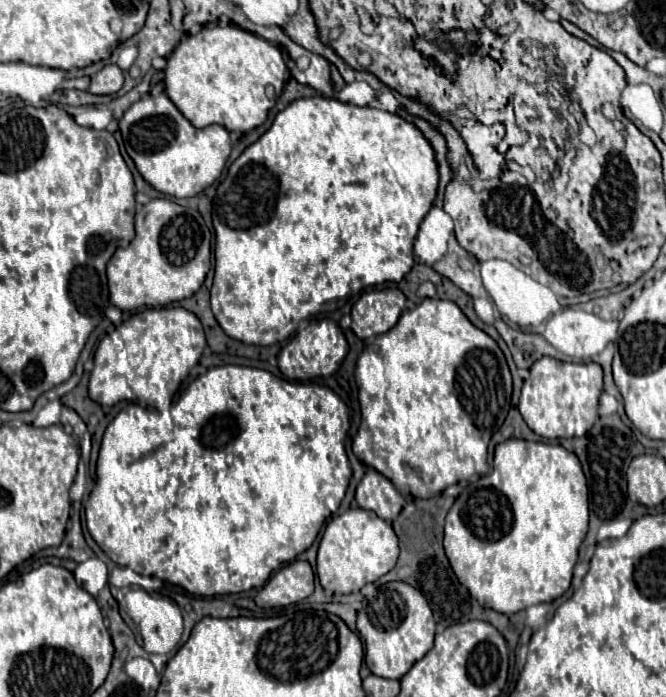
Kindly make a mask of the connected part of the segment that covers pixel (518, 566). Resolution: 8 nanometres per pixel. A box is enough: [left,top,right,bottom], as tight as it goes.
[445,439,589,613]

